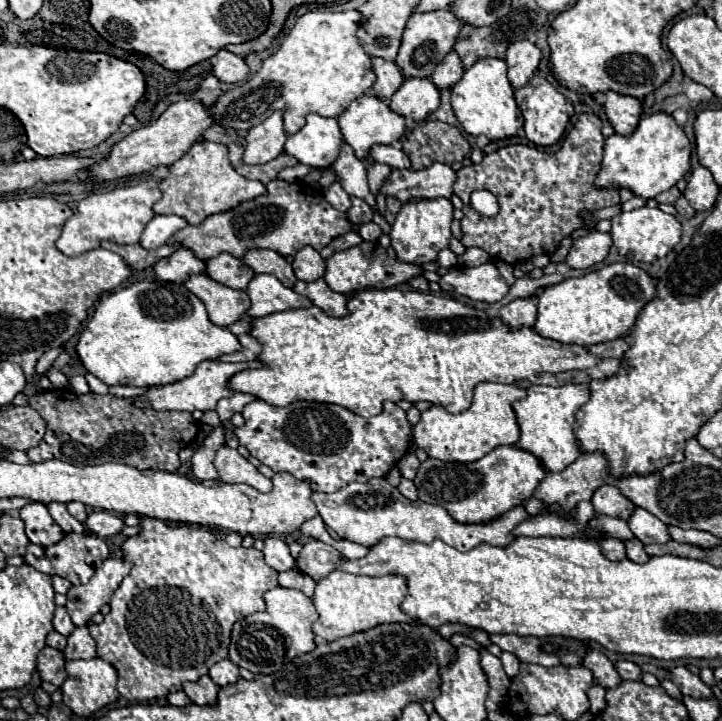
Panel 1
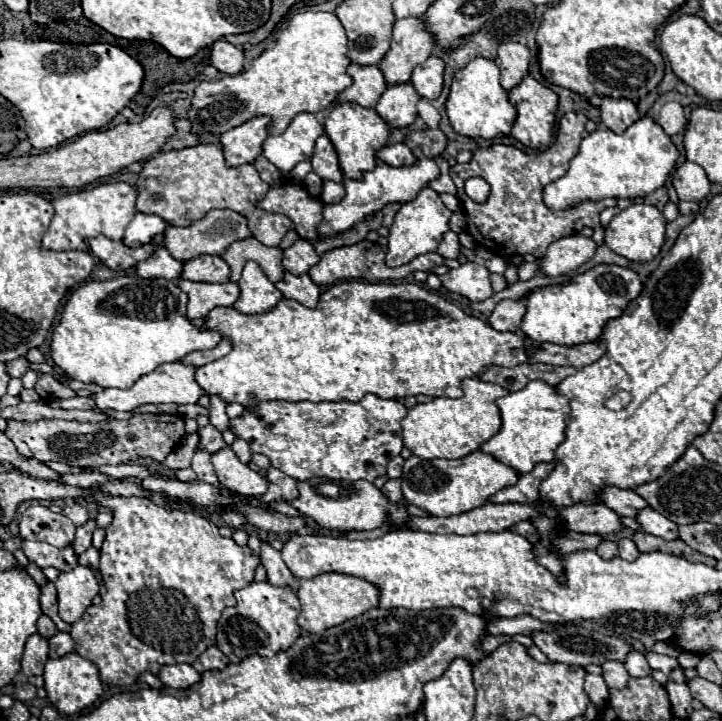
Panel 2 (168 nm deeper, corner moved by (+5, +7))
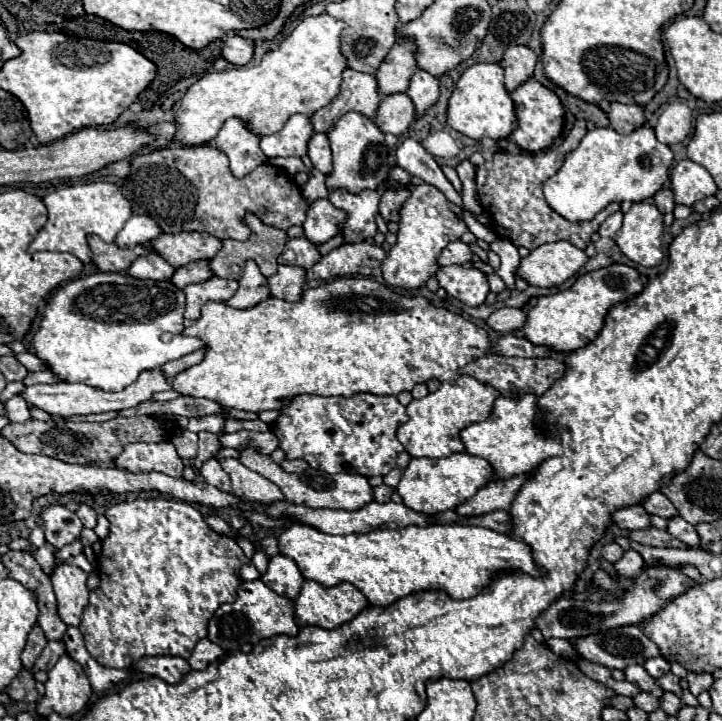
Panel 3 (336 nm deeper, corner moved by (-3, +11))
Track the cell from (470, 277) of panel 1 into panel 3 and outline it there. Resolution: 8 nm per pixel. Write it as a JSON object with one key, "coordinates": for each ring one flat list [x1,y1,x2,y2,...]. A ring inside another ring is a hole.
{"coordinates":[[447,265,437,271,439,285,457,301,477,307,485,301,489,293,487,277,473,267,463,265]]}

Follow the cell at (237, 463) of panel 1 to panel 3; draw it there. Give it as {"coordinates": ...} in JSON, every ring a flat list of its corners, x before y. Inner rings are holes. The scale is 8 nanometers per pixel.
{"coordinates":[[225,459,221,461,221,467,229,473,233,493,241,501,253,501,259,505,271,505,283,501,283,493,277,485,273,485,269,479,261,477,259,473,247,469,237,459]]}

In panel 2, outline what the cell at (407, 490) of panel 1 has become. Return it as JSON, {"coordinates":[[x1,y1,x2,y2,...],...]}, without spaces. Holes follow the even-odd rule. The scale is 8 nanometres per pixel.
{"coordinates":[[389,479,389,481,381,487,381,491,385,493,385,497,387,497,389,501,401,501,401,499,403,499,401,479]]}

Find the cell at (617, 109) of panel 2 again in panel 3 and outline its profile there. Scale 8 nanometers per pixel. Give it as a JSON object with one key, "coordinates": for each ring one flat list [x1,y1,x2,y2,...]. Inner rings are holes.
{"coordinates":[[611,103,609,121,617,133,631,133,633,129,639,129,641,125,645,125,645,115,643,115,643,109,635,103,633,105]]}

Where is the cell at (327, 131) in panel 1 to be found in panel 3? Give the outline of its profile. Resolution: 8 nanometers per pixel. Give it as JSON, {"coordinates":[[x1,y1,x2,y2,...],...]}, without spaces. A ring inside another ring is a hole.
{"coordinates":[[293,115,281,131,261,137,259,145,267,159,273,157,305,157,307,141,313,135,311,119,305,115]]}

